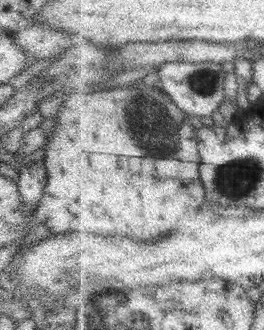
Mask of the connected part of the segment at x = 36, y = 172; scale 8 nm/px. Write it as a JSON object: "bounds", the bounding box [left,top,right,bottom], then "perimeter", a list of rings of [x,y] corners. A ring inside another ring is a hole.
{"bounds":[16,160,47,213],"perimeter":[[[43,160],[20,168],[16,184],[20,193],[20,200],[26,205],[26,209],[30,213],[34,213],[38,206],[38,200],[43,195],[46,173],[47,170]]]}

